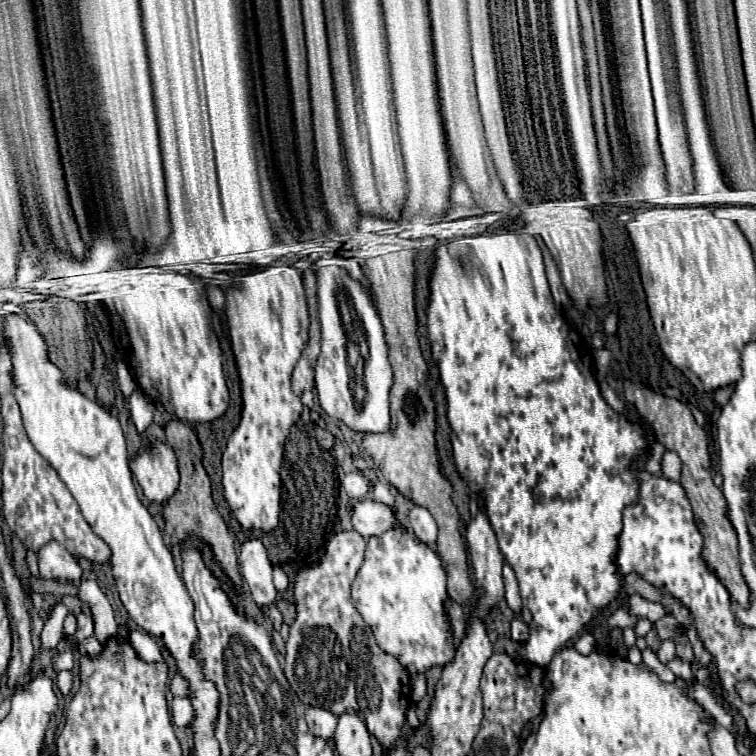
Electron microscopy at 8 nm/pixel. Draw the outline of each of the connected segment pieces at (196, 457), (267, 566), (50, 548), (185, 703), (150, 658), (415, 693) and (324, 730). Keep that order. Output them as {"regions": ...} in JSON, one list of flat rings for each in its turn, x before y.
{"regions":[[[172,418,168,422,166,438,168,438,170,446,174,448,176,456,178,456,178,468,180,468,180,476,182,476,180,490,164,506,164,516,166,516,166,528,170,532,170,542,172,544,184,542,188,534,196,534,200,540,204,540,206,544,212,546,214,556,222,564,224,572,230,576,230,580,236,586,240,586,242,578,240,578,240,572,238,572,238,556,236,556,236,550,234,550,234,538,230,536,228,526,226,526,222,514,218,512,218,508,212,500,212,482,210,482,210,476,206,474,206,470,202,466,202,448,198,444,198,438,188,424,184,424,176,418]],[[248,540,240,550,240,570,250,588,254,602,264,608,276,602,276,588,272,584,272,564,260,540]],[[56,540,38,550,38,566,40,578,80,578,82,574,76,558,72,558]],[[174,698,172,702,172,720,178,728,188,728,194,720,194,708,186,698]],[[134,630,134,632,130,632,128,640,130,640,132,648,136,648,136,654,138,654,144,662,164,662,162,648,160,648,158,640,152,638,150,634,140,632,140,630]],[[424,674,412,676,410,688,412,688,412,700,414,700,414,702,418,702,420,698,424,698,424,696,426,696,426,680,424,680]],[[308,706,306,708,306,722,308,722,308,728,314,736,328,740,328,738,332,738,334,730,336,730,338,718,332,712,324,710,324,708]]]}

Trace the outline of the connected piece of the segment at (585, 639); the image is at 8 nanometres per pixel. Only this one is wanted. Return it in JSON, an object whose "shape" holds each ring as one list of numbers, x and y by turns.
{"shape":[[584,633,576,642,576,646,574,645,576,650,583,655,589,655,595,647,595,641,591,634]]}

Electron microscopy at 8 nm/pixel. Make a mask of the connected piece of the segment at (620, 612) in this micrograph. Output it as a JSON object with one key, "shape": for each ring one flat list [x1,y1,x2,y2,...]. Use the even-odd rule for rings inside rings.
{"shape":[[618,608,618,610,608,618,606,626,608,626,608,630,612,630,612,628,626,628,626,626,634,626,636,620,638,620,638,618,632,616,632,614,628,614,626,608]]}

